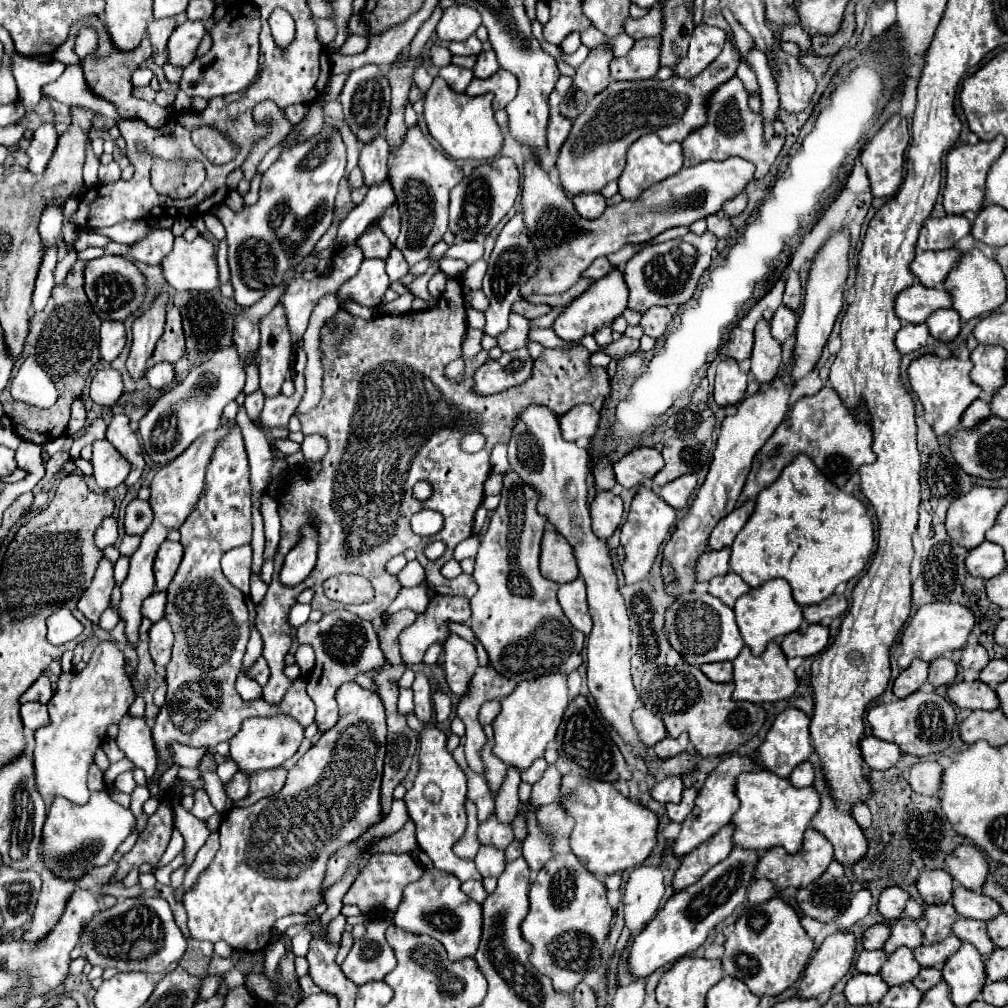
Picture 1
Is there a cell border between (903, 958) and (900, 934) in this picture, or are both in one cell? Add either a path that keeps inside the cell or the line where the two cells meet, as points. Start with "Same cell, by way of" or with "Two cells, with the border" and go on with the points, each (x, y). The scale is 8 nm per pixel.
Two cells, with the border (888, 955), (890, 955), (890, 953), (896, 952), (897, 948), (902, 948), (903, 946), (906, 946), (907, 948), (913, 950)

